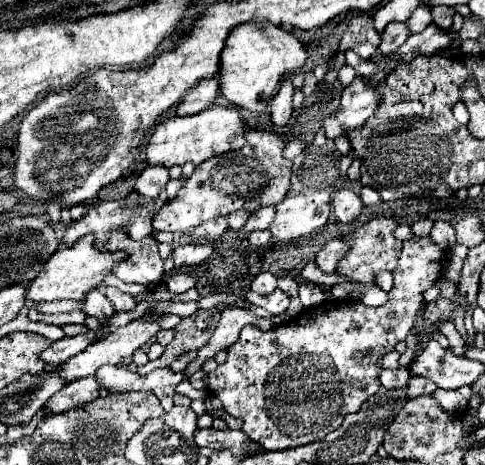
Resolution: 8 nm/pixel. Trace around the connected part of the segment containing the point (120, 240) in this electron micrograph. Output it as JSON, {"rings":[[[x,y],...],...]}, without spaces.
{"rings":[[[116,228],[104,250],[122,250],[128,254],[126,260],[118,260],[112,268],[112,276],[124,280],[126,284],[156,284],[164,276],[164,262],[158,256],[158,242],[154,236],[146,236],[136,242],[124,228]]]}

